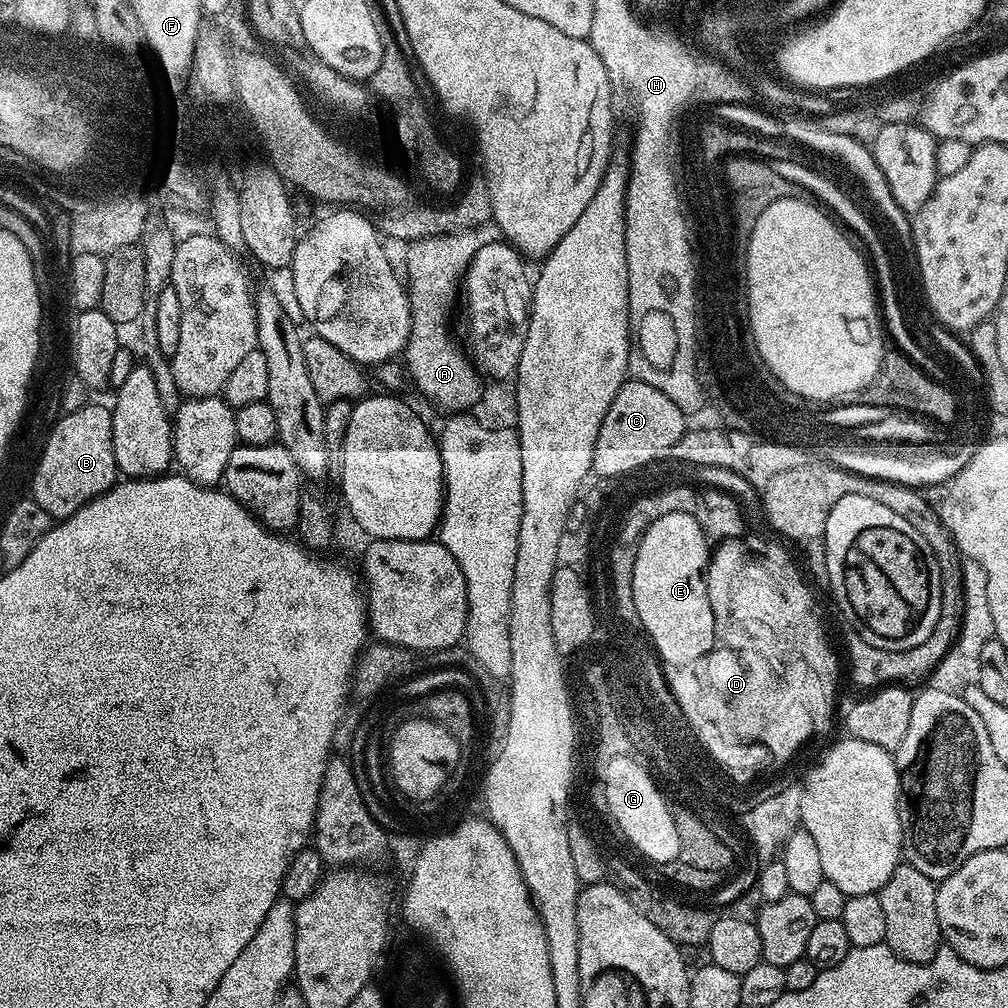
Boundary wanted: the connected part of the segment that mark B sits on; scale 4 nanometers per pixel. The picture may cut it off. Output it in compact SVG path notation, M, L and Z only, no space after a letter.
M89 402L82 410L67 413L66 418L54 426L56 436L51 435L48 456L40 464L40 480L36 480L34 491L40 496L40 504L49 510L57 521L73 516L103 492L109 492L117 483L118 473L114 462L112 445L111 407Z

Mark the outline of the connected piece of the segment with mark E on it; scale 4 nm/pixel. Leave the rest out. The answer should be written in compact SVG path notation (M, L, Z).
M662 514L648 529L636 551L636 561L634 562L634 588L631 590L637 595L638 602L641 604L641 617L648 623L648 629L654 630L654 634L672 634L680 630L688 630L688 660L692 656L700 656L708 644L712 644L712 612L708 612L708 600L704 600L704 580L700 580L700 568L704 568L704 540L700 540L702 526L690 514Z

